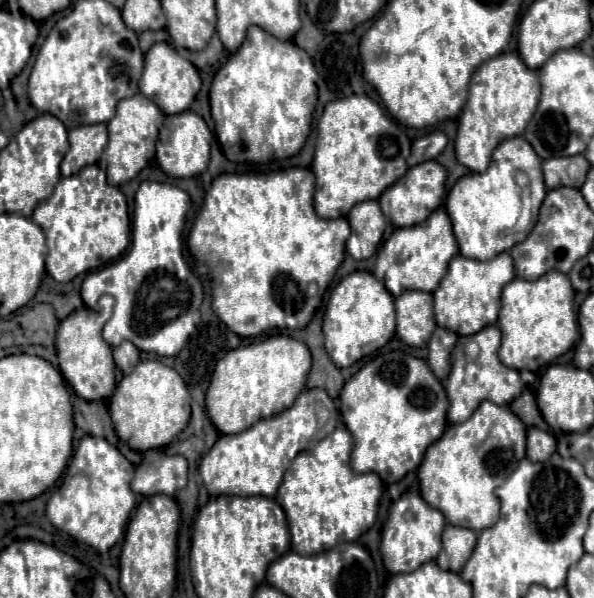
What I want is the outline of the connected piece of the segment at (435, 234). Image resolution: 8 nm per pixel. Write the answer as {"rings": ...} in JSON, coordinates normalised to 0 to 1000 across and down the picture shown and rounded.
{"rings":[[[736,348],[715,371],[692,381],[668,381],[658,391],[658,398],[635,421],[628,458],[652,478],[662,495],[678,492],[678,485],[729,488],[732,478],[739,478],[746,458],[753,458],[756,435],[769,421],[773,415],[759,385],[759,368],[746,348]]]}

